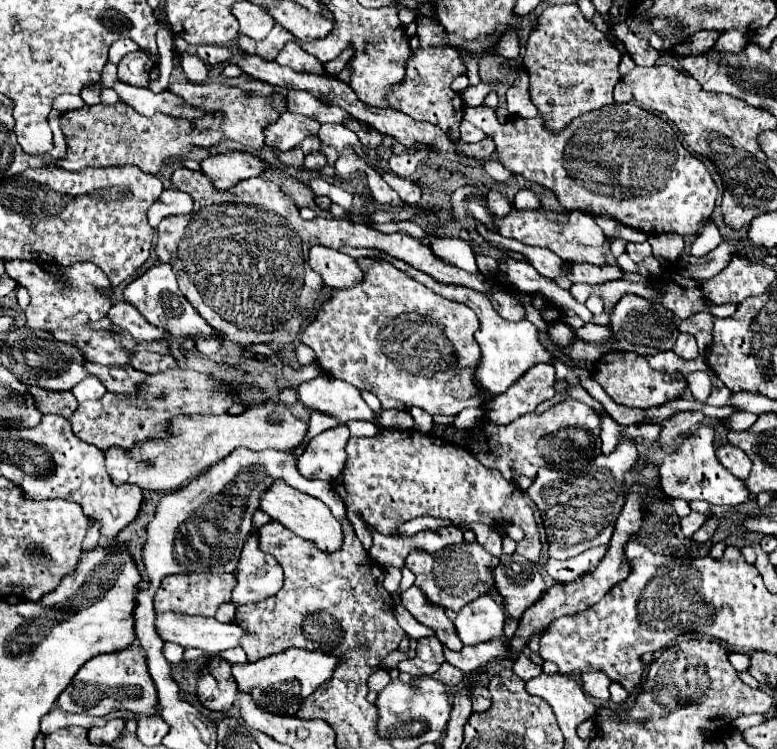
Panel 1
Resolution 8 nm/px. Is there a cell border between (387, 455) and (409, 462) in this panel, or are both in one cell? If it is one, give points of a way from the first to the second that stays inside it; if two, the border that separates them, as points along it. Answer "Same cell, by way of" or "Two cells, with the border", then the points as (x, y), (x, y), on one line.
Same cell, by way of (398, 458)

